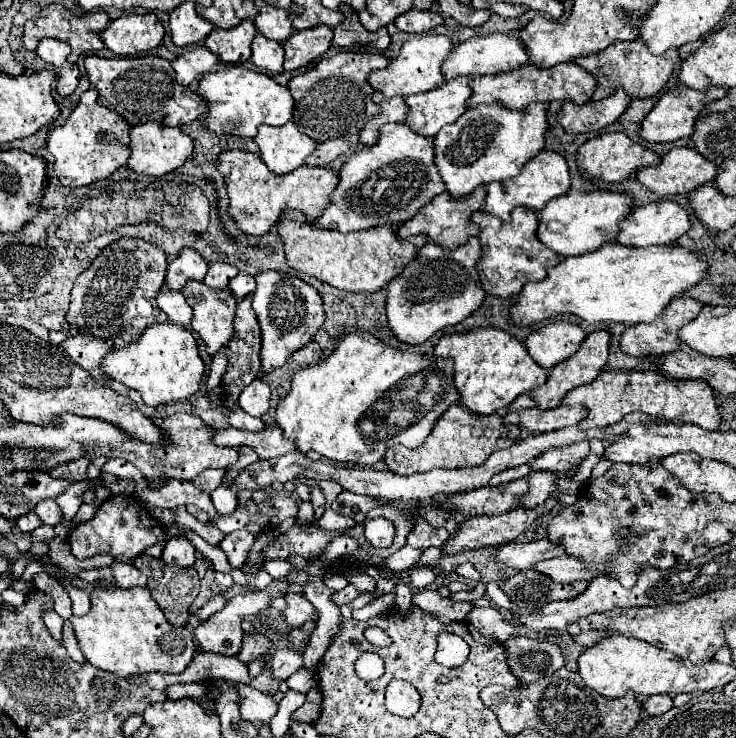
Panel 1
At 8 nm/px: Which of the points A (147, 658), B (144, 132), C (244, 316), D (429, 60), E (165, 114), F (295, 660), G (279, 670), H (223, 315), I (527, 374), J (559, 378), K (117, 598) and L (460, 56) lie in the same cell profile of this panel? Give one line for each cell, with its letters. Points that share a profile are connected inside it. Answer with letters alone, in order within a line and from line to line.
A K
B
C
D
E
F G
H
I
J
L

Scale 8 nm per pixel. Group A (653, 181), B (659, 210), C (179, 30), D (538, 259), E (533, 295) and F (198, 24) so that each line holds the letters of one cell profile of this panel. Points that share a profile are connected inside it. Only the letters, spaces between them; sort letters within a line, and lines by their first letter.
A
B
C F
D
E

